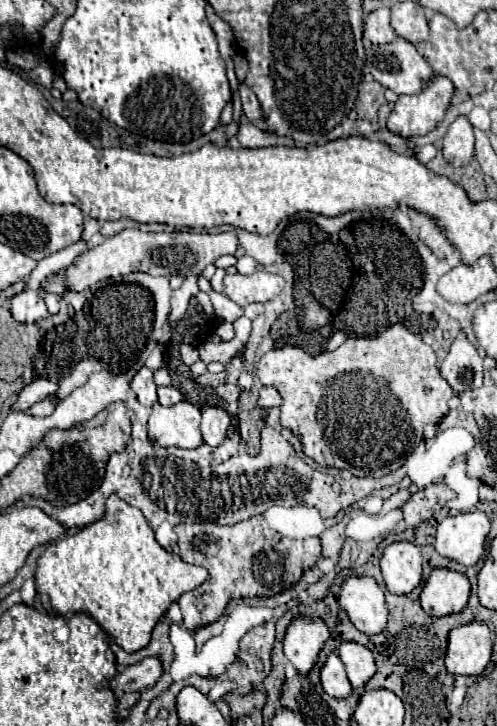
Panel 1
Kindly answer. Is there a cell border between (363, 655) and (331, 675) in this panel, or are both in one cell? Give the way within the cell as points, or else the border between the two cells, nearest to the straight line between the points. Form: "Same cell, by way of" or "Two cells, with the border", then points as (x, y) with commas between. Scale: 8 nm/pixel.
Two cells, with the border (337, 652), (340, 661), (342, 661), (346, 668), (346, 673), (353, 689)

